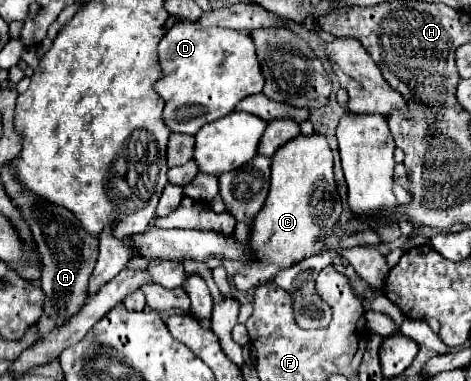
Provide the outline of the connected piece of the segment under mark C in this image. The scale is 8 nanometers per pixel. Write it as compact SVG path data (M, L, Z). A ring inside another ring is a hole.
M322 135L296 137L282 145L272 157L272 179L264 207L254 217L248 245L252 249L252 263L244 265L232 275L236 291L250 291L268 281L274 281L278 271L296 265L306 257L322 255L324 251L340 251L342 257L356 269L356 273L370 287L382 289L388 265L384 255L366 247L342 247L342 235L334 233L340 223L340 199L332 175L332 151Z

